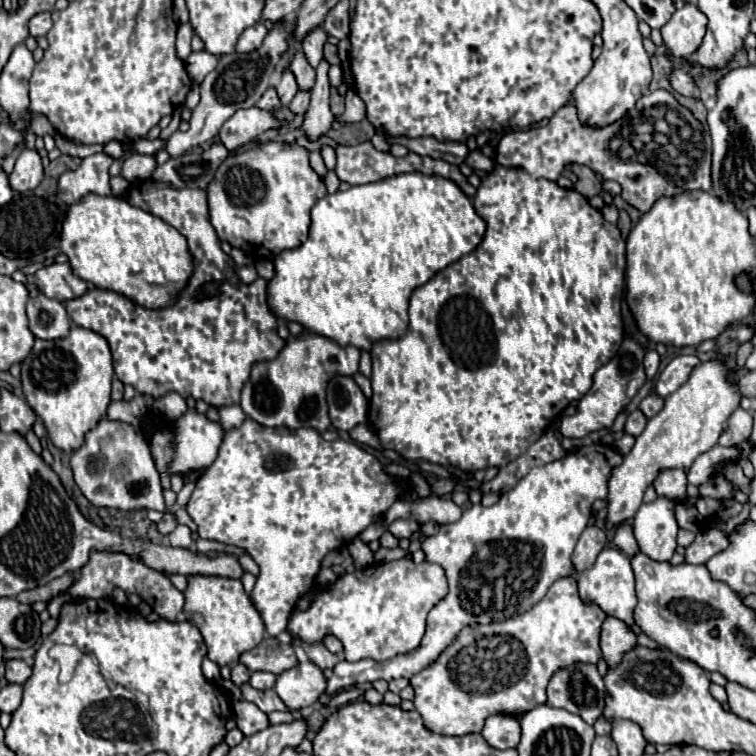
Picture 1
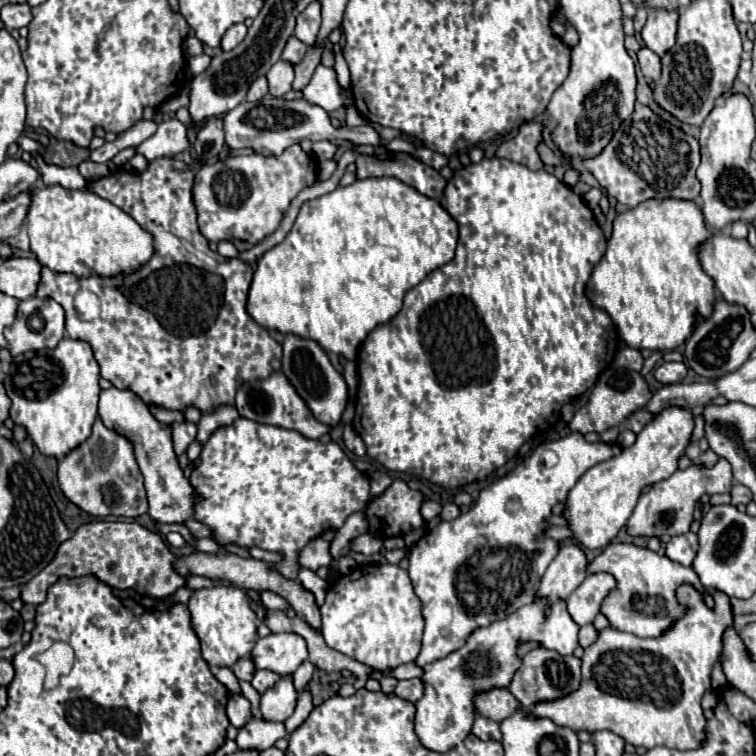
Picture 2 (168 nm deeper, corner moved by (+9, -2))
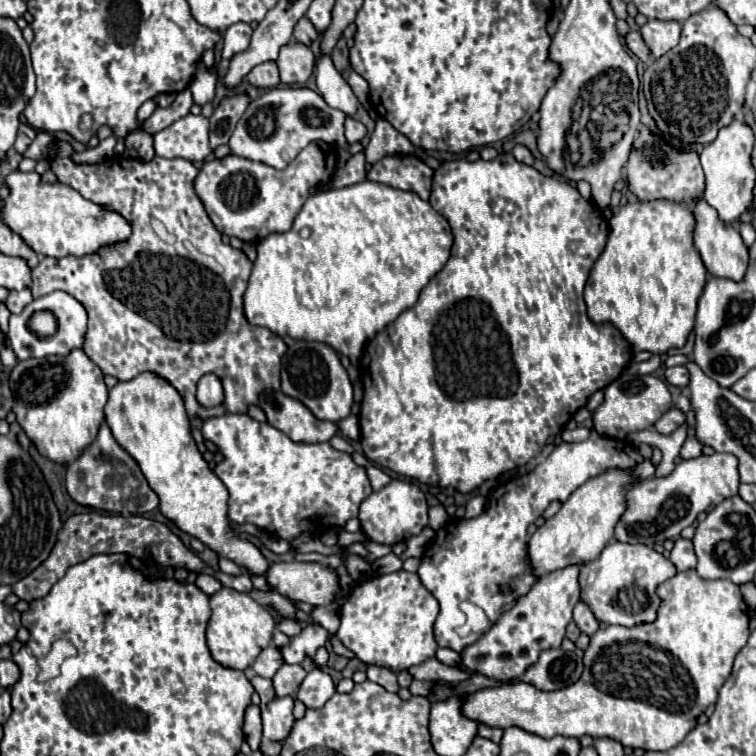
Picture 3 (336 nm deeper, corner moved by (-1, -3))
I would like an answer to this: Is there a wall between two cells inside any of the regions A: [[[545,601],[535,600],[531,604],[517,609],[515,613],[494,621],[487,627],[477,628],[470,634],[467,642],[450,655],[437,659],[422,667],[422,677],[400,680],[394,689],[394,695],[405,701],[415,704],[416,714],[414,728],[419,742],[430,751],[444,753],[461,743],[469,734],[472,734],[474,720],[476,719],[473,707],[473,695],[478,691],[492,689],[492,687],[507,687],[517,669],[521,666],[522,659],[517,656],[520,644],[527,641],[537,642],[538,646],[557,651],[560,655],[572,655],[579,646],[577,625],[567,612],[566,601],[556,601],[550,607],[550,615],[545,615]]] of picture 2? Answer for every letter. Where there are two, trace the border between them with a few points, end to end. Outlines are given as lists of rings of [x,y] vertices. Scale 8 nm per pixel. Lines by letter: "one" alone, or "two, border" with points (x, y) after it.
A: two, border (421, 678), (424, 691), (415, 704)

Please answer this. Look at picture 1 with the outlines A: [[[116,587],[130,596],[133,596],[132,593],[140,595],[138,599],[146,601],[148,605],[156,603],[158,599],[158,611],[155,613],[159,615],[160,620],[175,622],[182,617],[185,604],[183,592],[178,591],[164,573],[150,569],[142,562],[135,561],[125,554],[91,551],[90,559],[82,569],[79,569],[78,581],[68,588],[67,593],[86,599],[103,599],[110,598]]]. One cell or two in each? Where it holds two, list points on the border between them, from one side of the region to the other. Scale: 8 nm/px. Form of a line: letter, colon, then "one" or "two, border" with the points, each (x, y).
A: one

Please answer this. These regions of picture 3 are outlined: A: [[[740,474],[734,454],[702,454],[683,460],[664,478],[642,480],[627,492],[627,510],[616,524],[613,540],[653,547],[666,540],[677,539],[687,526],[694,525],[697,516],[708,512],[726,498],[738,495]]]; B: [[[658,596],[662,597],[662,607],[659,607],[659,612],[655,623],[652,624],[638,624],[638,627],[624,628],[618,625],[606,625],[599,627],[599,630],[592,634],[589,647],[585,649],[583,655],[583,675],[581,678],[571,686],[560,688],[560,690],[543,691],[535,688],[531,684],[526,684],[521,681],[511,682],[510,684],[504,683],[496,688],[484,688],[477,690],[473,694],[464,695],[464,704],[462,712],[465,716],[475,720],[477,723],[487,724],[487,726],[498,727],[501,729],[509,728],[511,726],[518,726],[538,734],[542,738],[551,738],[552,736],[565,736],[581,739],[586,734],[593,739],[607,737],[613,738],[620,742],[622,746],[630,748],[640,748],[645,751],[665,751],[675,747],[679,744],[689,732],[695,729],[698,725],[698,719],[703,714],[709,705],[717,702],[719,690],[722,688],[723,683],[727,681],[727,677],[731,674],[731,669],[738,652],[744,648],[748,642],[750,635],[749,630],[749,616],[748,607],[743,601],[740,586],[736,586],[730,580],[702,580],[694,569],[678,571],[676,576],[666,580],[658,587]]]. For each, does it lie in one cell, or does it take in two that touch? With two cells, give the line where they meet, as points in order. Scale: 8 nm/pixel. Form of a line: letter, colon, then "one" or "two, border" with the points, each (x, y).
A: one
B: one

